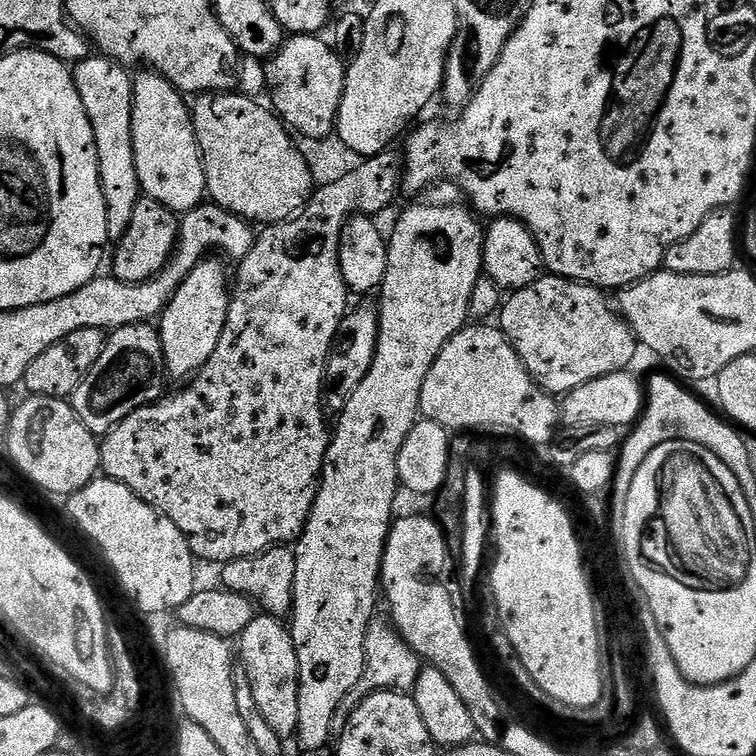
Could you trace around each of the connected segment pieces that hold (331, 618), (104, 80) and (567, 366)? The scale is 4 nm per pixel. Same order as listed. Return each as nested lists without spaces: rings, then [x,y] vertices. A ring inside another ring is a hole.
[[[412,204],[397,218],[392,236],[390,232],[387,237],[388,261],[386,278],[378,289],[380,333],[373,365],[338,412],[340,421],[337,424],[335,421],[330,436],[316,501],[304,532],[294,544],[296,573],[290,631],[300,671],[296,736],[304,748],[320,748],[333,735],[331,727],[338,704],[363,678],[366,636],[377,615],[376,592],[378,596],[382,584],[380,567],[400,488],[396,455],[420,416],[422,382],[426,382],[430,366],[434,366],[446,342],[470,320],[471,295],[484,270],[486,228],[479,224],[481,221],[471,207],[461,204]]]
[[[89,54],[75,65],[72,77],[86,106],[86,118],[94,130],[94,146],[98,146],[98,174],[102,182],[102,198],[106,198],[106,230],[109,241],[118,242],[130,226],[134,206],[141,198],[138,166],[134,162],[134,90],[133,73],[109,56]]]
[[[545,274],[538,282],[511,293],[498,312],[498,327],[522,358],[529,374],[541,388],[553,394],[567,394],[594,378],[625,371],[636,356],[638,341],[623,315],[607,300],[605,293],[592,284],[579,284],[561,276]]]

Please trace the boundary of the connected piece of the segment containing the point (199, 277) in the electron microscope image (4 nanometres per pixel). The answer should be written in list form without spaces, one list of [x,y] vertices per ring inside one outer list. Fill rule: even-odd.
[[[206,258],[190,272],[188,277],[178,286],[171,302],[165,306],[158,317],[158,331],[162,350],[164,351],[164,367],[167,375],[179,382],[187,382],[210,362],[210,354],[218,347],[218,338],[222,338],[222,330],[226,326],[226,314],[230,299],[230,272],[224,269],[225,261],[220,258]]]

